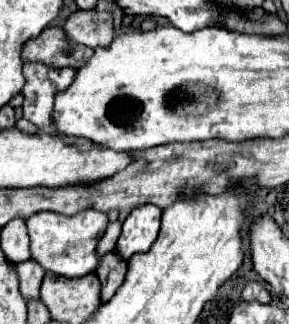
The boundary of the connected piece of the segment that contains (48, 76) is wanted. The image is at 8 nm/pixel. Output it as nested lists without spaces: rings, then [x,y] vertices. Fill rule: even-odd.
[[[25,63],[23,65],[23,75],[25,75],[25,87],[23,87],[23,97],[25,97],[25,101],[23,101],[23,117],[25,119],[29,119],[33,125],[37,125],[37,129],[39,131],[43,131],[43,133],[47,133],[47,135],[53,135],[53,137],[59,137],[59,139],[63,139],[67,145],[71,145],[71,147],[75,147],[75,149],[87,149],[87,151],[91,151],[91,149],[101,149],[103,145],[99,145],[99,143],[93,143],[93,141],[87,141],[87,139],[79,139],[79,137],[69,137],[69,135],[63,135],[63,133],[59,133],[57,131],[57,127],[55,127],[55,123],[53,123],[53,101],[55,101],[55,95],[57,93],[61,93],[61,91],[65,91],[71,83],[73,83],[73,79],[75,79],[75,75],[77,75],[77,69],[73,69],[73,67],[65,67],[65,69],[53,69],[53,67],[47,67],[47,65],[43,65],[43,63]]]

